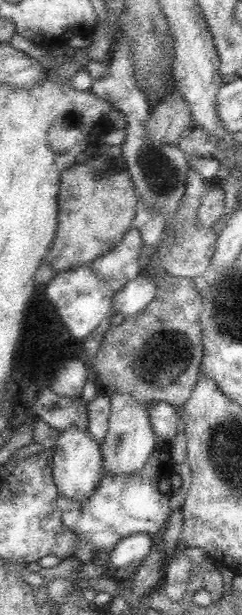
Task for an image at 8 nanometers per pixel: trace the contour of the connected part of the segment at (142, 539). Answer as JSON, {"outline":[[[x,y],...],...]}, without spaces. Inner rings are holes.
{"outline":[[[131,534],[122,538],[109,554],[110,566],[114,570],[128,567],[136,570],[137,566],[148,556],[153,545],[153,538],[146,534]]]}

